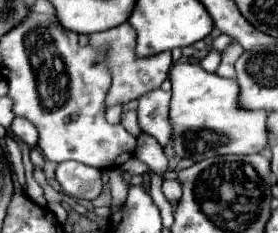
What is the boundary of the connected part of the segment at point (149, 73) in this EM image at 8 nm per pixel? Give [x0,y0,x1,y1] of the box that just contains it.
[88,22,172,108]

